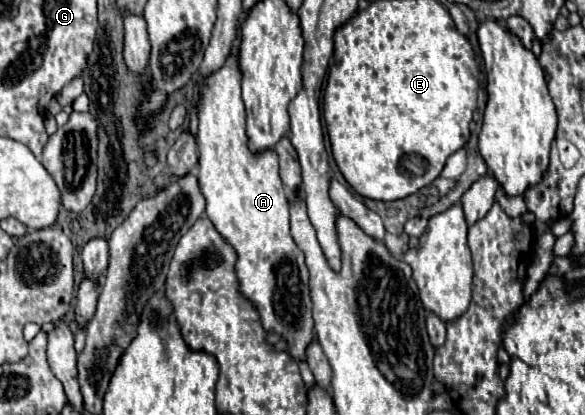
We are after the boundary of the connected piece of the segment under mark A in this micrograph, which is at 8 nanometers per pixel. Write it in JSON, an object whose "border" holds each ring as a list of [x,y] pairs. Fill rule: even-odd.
{"border":[[[233,56],[227,58],[225,66],[215,72],[213,76],[207,78],[205,82],[205,88],[203,88],[203,96],[201,96],[201,102],[199,102],[199,134],[197,134],[197,148],[199,148],[199,188],[207,200],[207,218],[215,224],[217,232],[235,248],[237,252],[237,262],[235,262],[235,272],[237,272],[237,278],[239,278],[239,292],[243,298],[247,298],[259,312],[259,318],[261,318],[261,324],[263,328],[269,332],[269,334],[279,334],[285,342],[287,342],[287,354],[295,360],[295,362],[305,362],[307,360],[307,346],[311,346],[315,342],[315,322],[313,322],[313,314],[311,314],[311,308],[313,308],[313,302],[311,302],[311,288],[309,288],[309,270],[305,266],[305,260],[303,260],[303,252],[297,248],[293,236],[291,236],[291,224],[289,224],[289,200],[287,200],[287,190],[283,188],[283,182],[281,182],[281,176],[279,176],[279,164],[277,164],[277,156],[273,150],[269,152],[263,152],[263,154],[251,154],[251,150],[247,148],[247,134],[245,134],[245,108],[243,108],[243,100],[241,100],[241,72],[239,72],[239,66],[235,62]]]}

